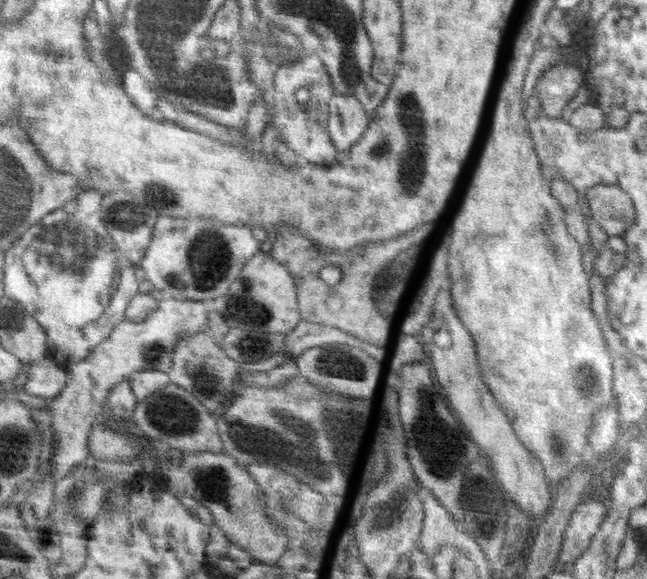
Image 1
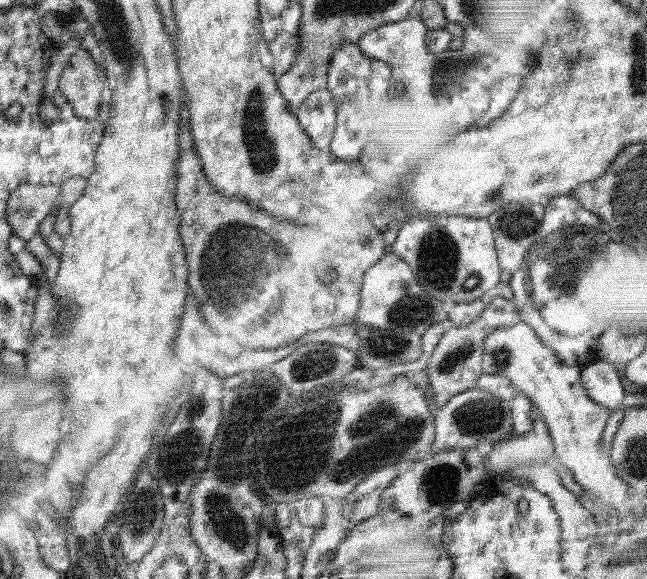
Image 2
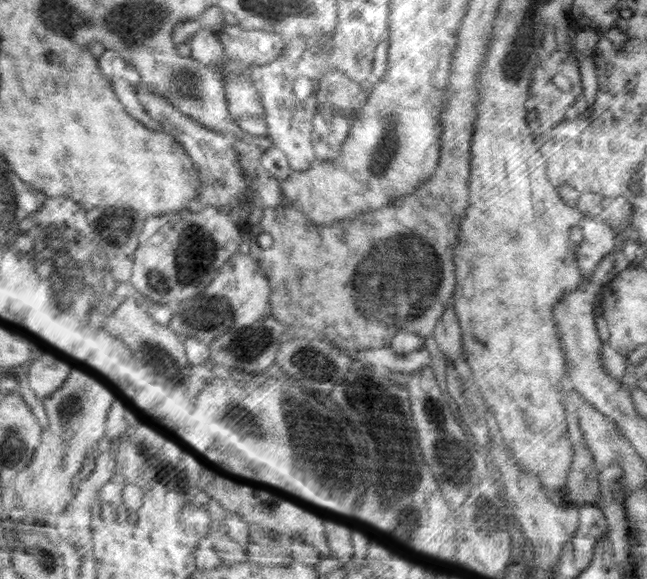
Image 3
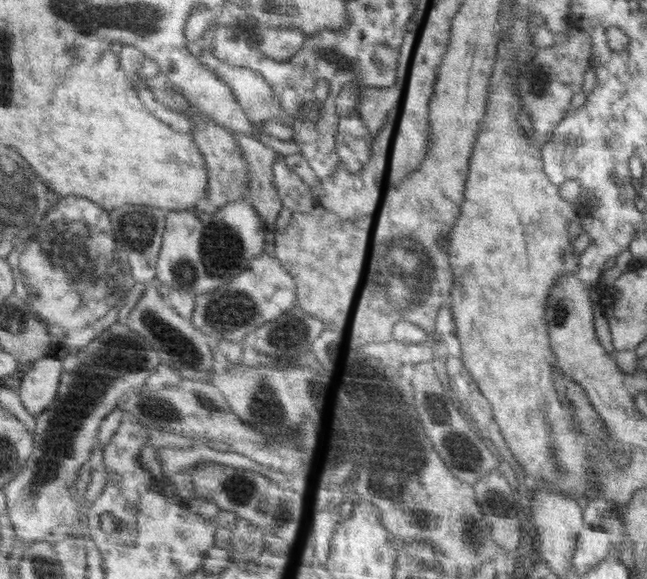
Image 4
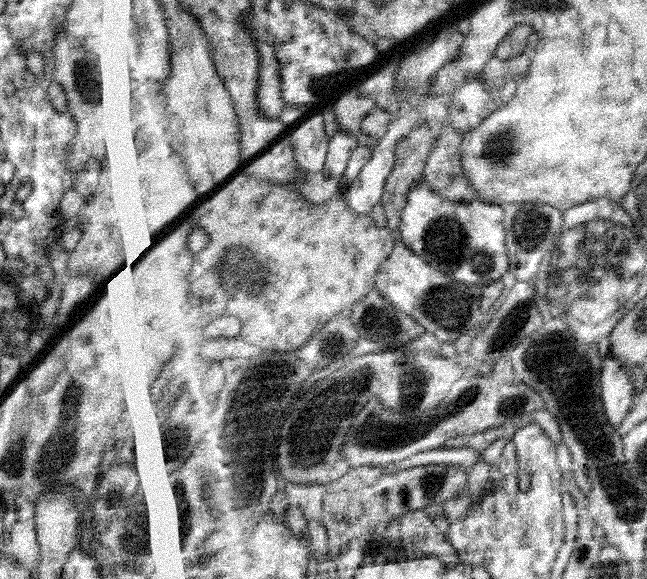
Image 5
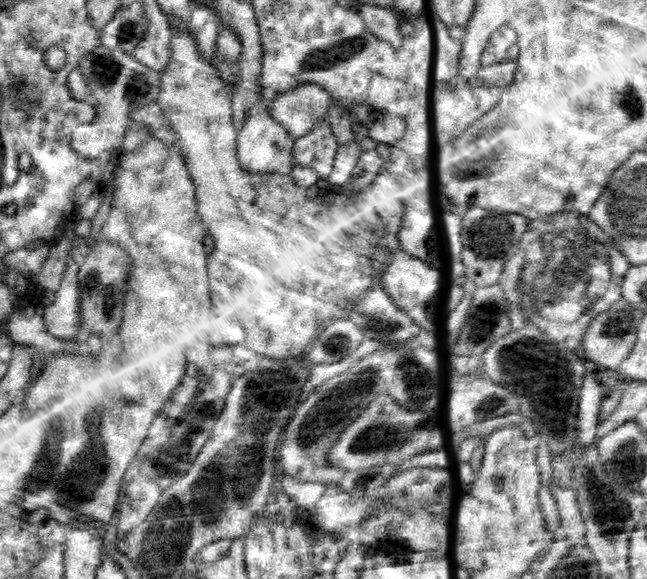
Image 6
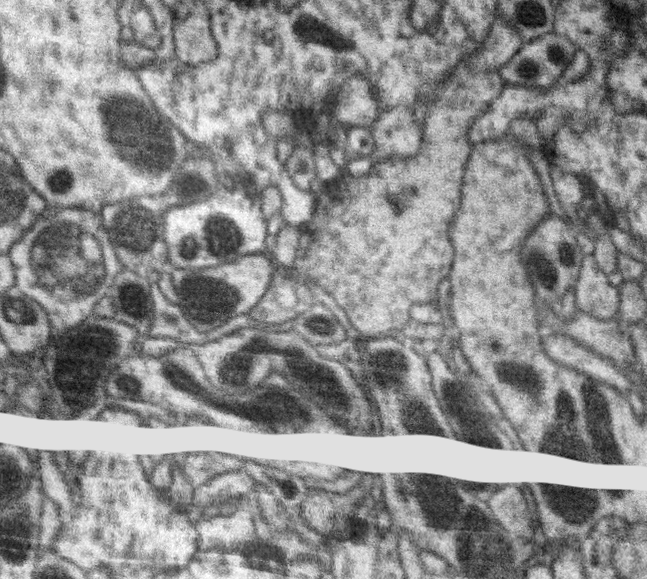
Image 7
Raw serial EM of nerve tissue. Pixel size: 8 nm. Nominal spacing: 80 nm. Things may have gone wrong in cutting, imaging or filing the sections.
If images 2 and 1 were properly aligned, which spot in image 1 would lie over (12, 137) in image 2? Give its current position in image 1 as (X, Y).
(624, 139)

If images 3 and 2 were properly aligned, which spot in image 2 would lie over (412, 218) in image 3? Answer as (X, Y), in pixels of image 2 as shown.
(231, 212)

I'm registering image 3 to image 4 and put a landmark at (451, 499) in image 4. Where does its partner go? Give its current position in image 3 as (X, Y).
(445, 517)

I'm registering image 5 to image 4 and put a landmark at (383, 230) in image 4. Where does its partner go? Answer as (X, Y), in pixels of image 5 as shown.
(257, 230)

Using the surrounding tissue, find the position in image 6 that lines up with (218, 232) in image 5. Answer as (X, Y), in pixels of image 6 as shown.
(225, 234)

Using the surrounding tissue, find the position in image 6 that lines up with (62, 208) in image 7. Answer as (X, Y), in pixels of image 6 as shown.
(570, 221)

